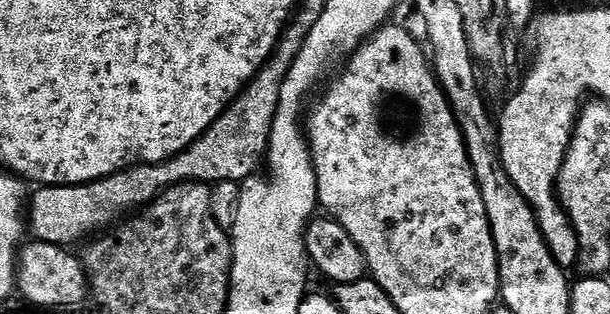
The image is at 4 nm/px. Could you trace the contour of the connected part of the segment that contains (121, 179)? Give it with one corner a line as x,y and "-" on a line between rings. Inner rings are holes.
296,19
283,30
273,55
266,60
265,65
239,91
223,115
200,138
192,141
188,149
167,159
165,163
144,163
84,185
39,186
35,190
38,192
35,195
33,192
28,199
29,234
31,231
34,234
31,236
39,243
69,248
74,245
70,243
78,243
86,238
89,240
95,233
117,224
127,213
154,202
162,192
177,183
238,185
251,178
257,172
254,170
263,166
266,151
270,148
272,121
276,121
276,109
280,105
282,78
286,76
288,69
292,69
306,40
307,20

